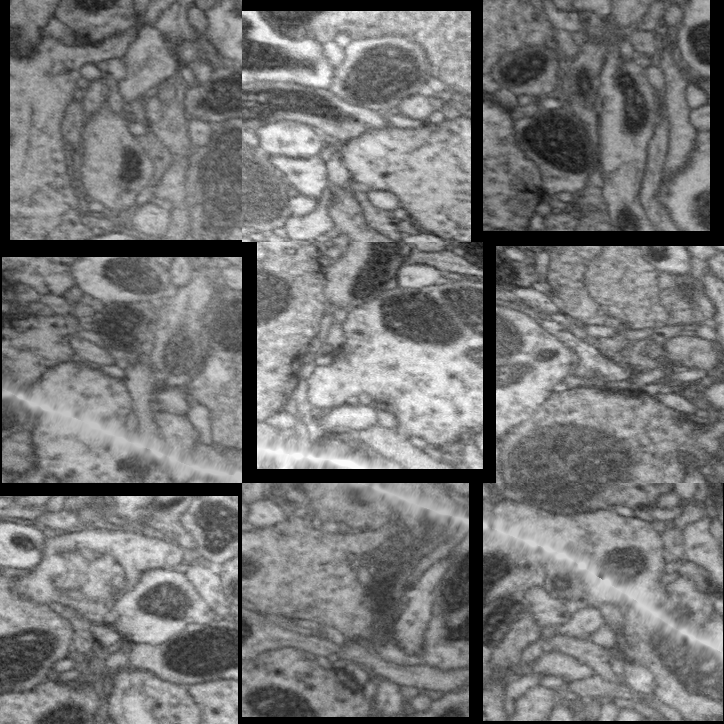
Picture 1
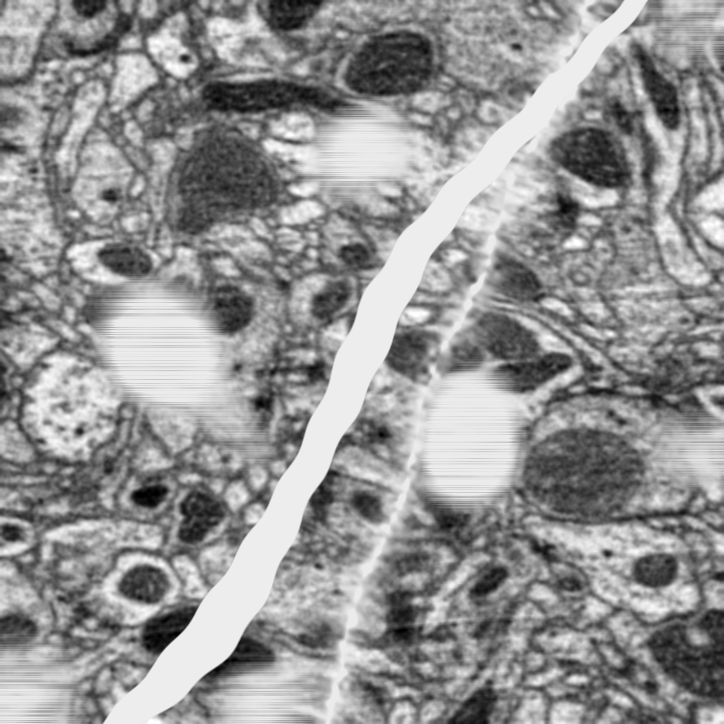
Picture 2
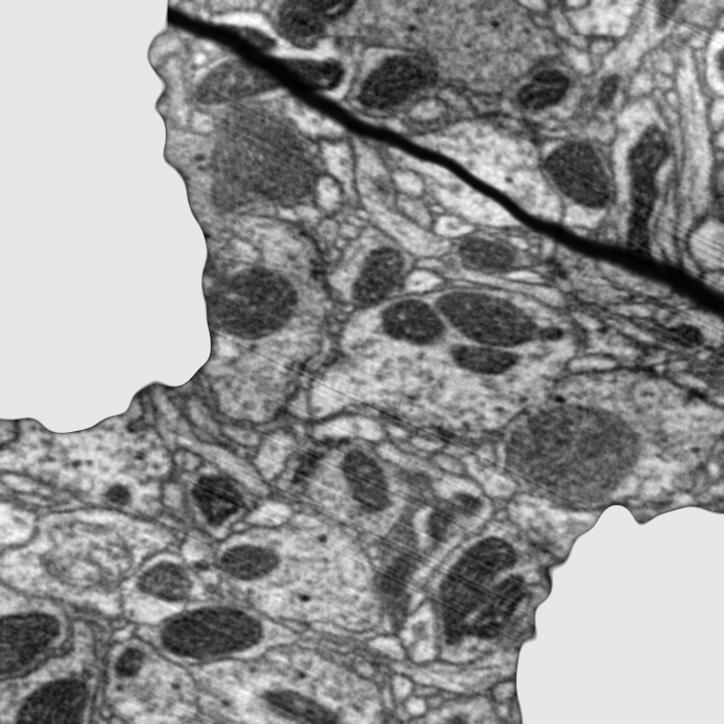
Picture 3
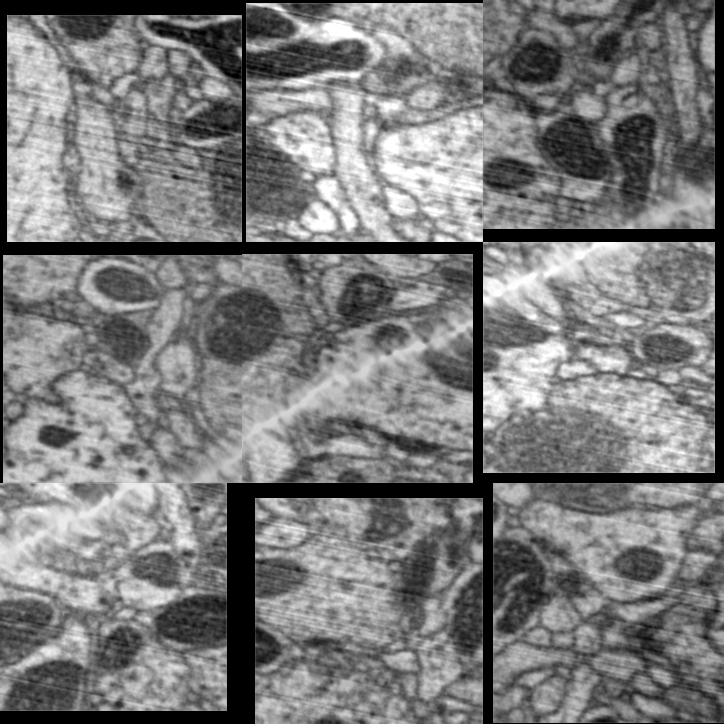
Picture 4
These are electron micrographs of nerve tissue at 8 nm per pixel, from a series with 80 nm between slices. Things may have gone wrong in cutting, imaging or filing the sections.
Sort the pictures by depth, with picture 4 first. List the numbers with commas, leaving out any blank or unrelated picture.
4, 3, 1, 2

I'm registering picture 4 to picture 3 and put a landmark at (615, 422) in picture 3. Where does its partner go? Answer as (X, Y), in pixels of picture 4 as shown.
(604, 425)

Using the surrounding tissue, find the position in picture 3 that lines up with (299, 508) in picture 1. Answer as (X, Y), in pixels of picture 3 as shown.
(308, 505)

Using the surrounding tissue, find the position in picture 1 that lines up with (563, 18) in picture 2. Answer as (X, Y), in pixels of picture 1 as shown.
(549, 1)

